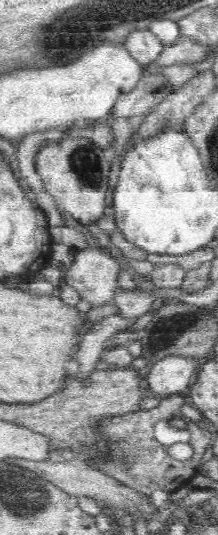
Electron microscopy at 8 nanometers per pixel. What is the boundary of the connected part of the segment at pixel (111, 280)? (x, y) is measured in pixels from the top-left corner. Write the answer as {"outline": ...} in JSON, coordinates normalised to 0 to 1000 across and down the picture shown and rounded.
{"outline":[[[404,458],[339,471],[321,497],[289,507],[289,521],[362,542],[376,559],[427,570],[518,563],[537,535],[532,516],[550,495],[482,462],[413,464]]]}

